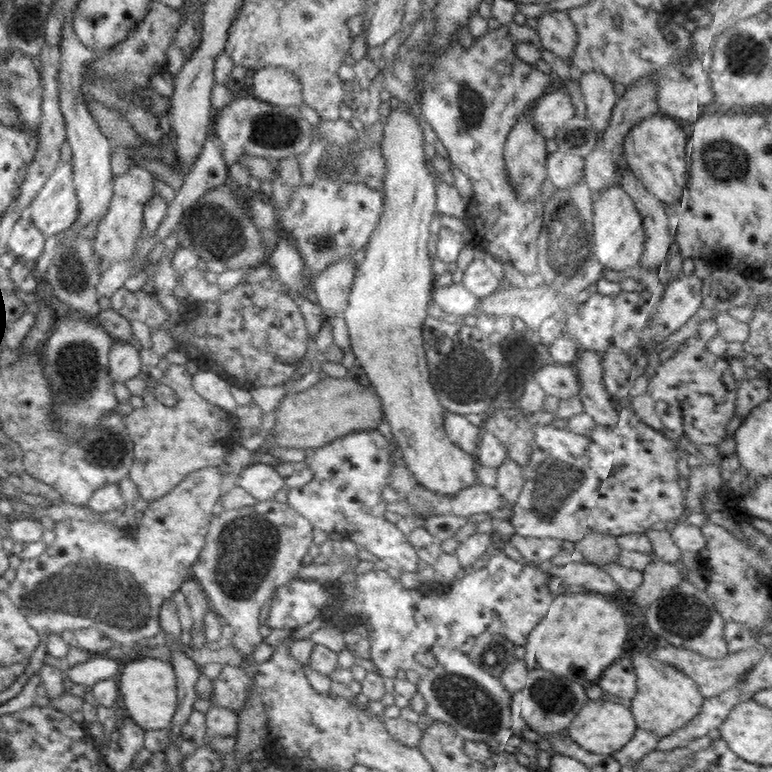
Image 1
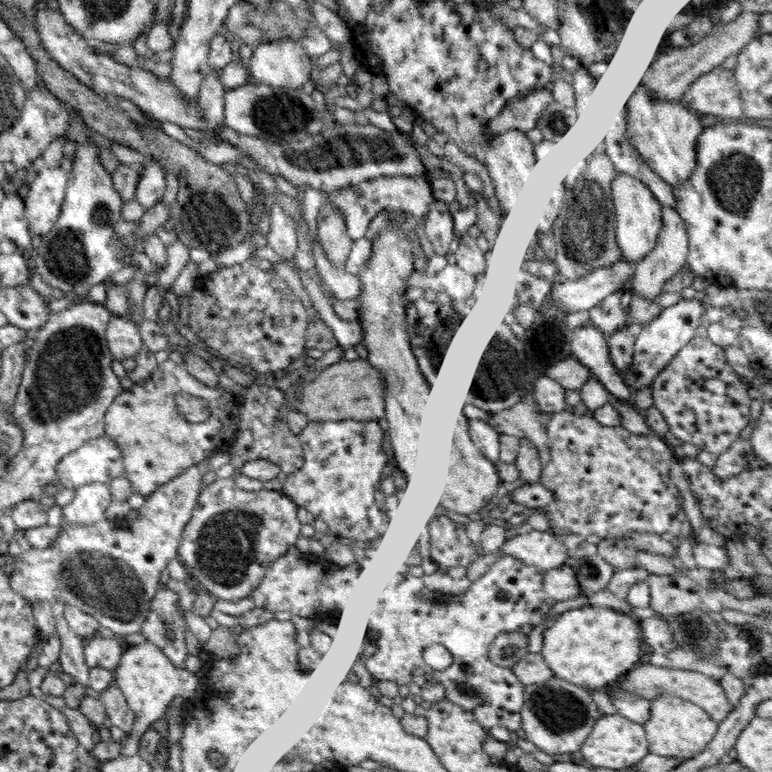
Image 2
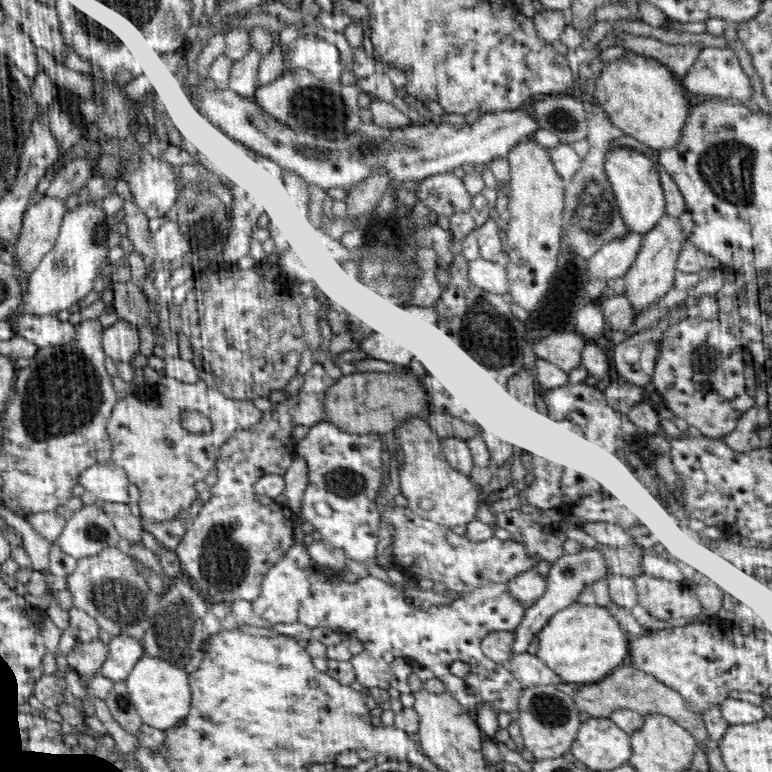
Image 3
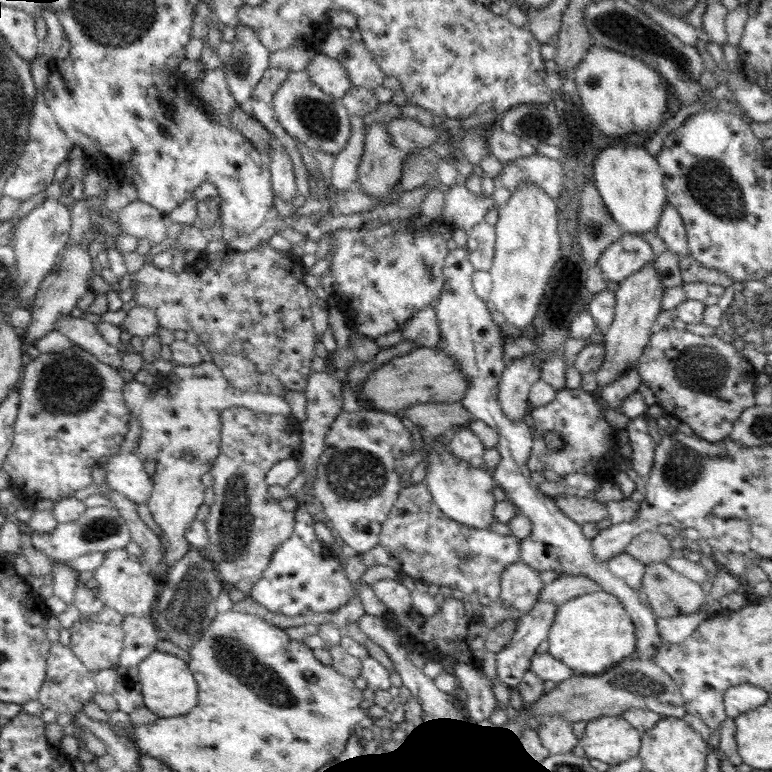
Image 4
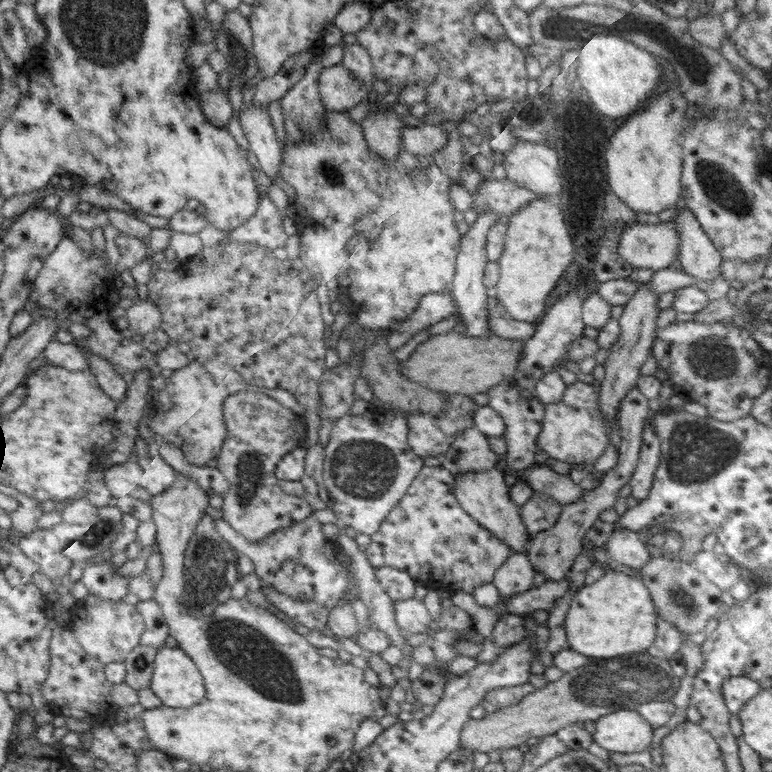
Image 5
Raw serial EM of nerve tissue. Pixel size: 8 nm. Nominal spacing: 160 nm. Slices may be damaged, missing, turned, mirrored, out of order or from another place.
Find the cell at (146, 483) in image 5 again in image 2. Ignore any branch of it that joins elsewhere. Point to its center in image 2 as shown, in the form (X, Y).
(98, 461)

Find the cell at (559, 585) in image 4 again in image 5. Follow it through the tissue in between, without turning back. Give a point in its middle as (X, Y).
(543, 598)

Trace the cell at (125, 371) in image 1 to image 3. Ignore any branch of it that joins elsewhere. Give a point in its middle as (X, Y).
(121, 341)

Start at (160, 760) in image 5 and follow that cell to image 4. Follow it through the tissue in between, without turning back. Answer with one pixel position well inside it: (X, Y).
(126, 757)

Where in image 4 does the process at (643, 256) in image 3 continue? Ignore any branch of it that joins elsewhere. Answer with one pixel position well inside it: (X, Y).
(638, 300)

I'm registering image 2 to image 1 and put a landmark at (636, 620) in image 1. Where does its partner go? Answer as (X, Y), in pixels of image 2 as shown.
(643, 633)

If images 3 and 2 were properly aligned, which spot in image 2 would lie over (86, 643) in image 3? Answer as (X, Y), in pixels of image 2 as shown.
(81, 630)

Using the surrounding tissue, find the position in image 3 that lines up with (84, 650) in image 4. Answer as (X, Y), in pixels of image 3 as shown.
(78, 657)

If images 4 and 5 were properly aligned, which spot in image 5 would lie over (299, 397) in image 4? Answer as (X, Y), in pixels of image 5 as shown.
(307, 389)

